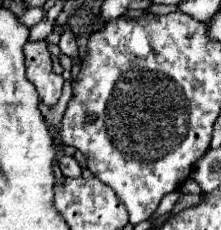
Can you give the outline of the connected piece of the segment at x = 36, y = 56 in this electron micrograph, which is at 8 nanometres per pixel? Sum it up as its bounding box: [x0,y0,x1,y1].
[24,40,64,106]

